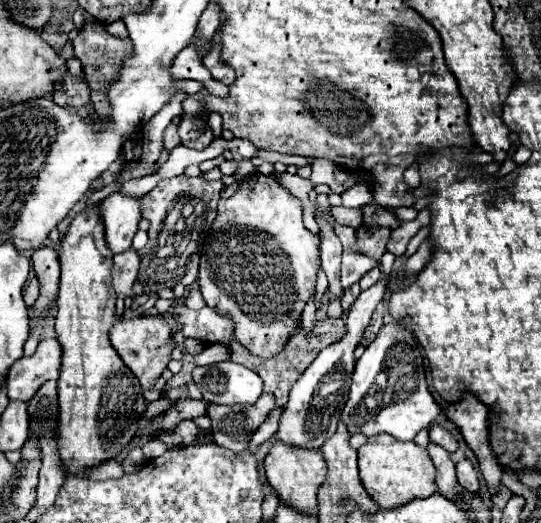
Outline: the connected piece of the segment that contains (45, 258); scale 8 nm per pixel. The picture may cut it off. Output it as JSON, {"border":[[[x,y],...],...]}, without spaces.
{"border":[[[40,247],[32,255],[32,267],[40,279],[40,297],[34,303],[34,309],[40,319],[48,317],[56,297],[58,297],[58,281],[60,281],[60,261],[58,251],[54,247]]]}

